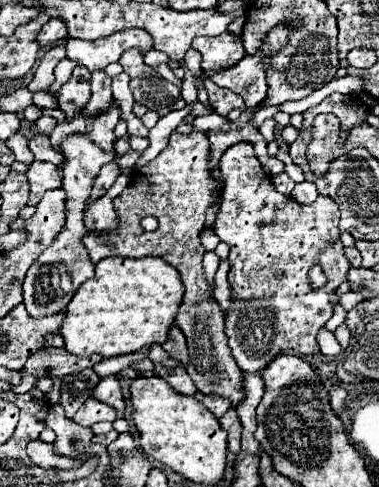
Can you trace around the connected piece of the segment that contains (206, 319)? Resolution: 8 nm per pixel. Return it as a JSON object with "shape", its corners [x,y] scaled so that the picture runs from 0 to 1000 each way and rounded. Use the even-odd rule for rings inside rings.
{"shape":[[[464,273],[459,281],[449,281],[443,302],[391,339],[354,347],[348,351],[348,368],[338,376],[338,384],[322,392],[317,405],[301,409],[301,429],[311,441],[311,466],[280,478],[227,478],[222,483],[222,503],[237,520],[243,540],[259,540],[280,528],[427,528],[433,536],[443,536],[454,548],[464,548],[464,556],[475,561],[480,585],[485,585],[485,610],[480,622],[470,630],[470,643],[459,651],[464,667],[480,676],[491,700],[496,700],[496,721],[501,721],[501,741],[491,749],[517,799],[538,811],[570,811],[570,815],[591,815],[607,819],[612,836],[623,840],[628,828],[639,823],[639,762],[628,758],[607,713],[596,704],[596,684],[591,684],[591,639],[580,634],[580,626],[565,618],[559,610],[559,589],[538,569],[538,552],[533,552],[533,524],[544,520],[544,511],[528,499],[528,478],[538,470],[538,437],[544,429],[565,417],[565,368],[554,363],[554,347],[549,347],[549,318],[554,318],[554,294],[544,290],[538,273]],[[401,441],[417,450],[417,470],[401,478],[385,478],[369,466],[369,454]]]}

